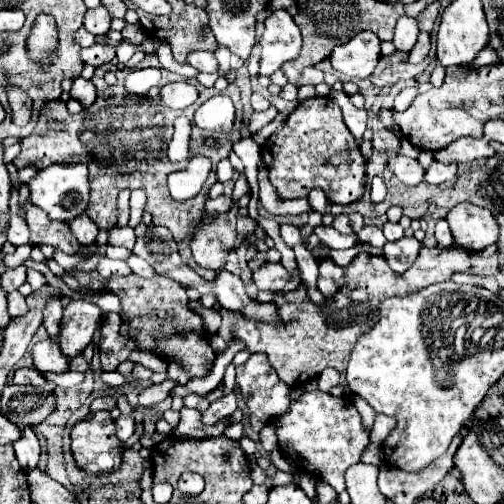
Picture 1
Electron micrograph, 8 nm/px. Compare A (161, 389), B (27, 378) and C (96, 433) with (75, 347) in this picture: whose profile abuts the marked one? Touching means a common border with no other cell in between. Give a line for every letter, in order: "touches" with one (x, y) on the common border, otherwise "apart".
A: apart
B: apart
C: apart

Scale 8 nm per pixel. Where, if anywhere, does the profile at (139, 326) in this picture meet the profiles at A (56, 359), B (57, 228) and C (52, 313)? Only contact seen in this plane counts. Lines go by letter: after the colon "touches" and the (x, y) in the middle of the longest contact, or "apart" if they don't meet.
A: apart
B: apart
C: apart

